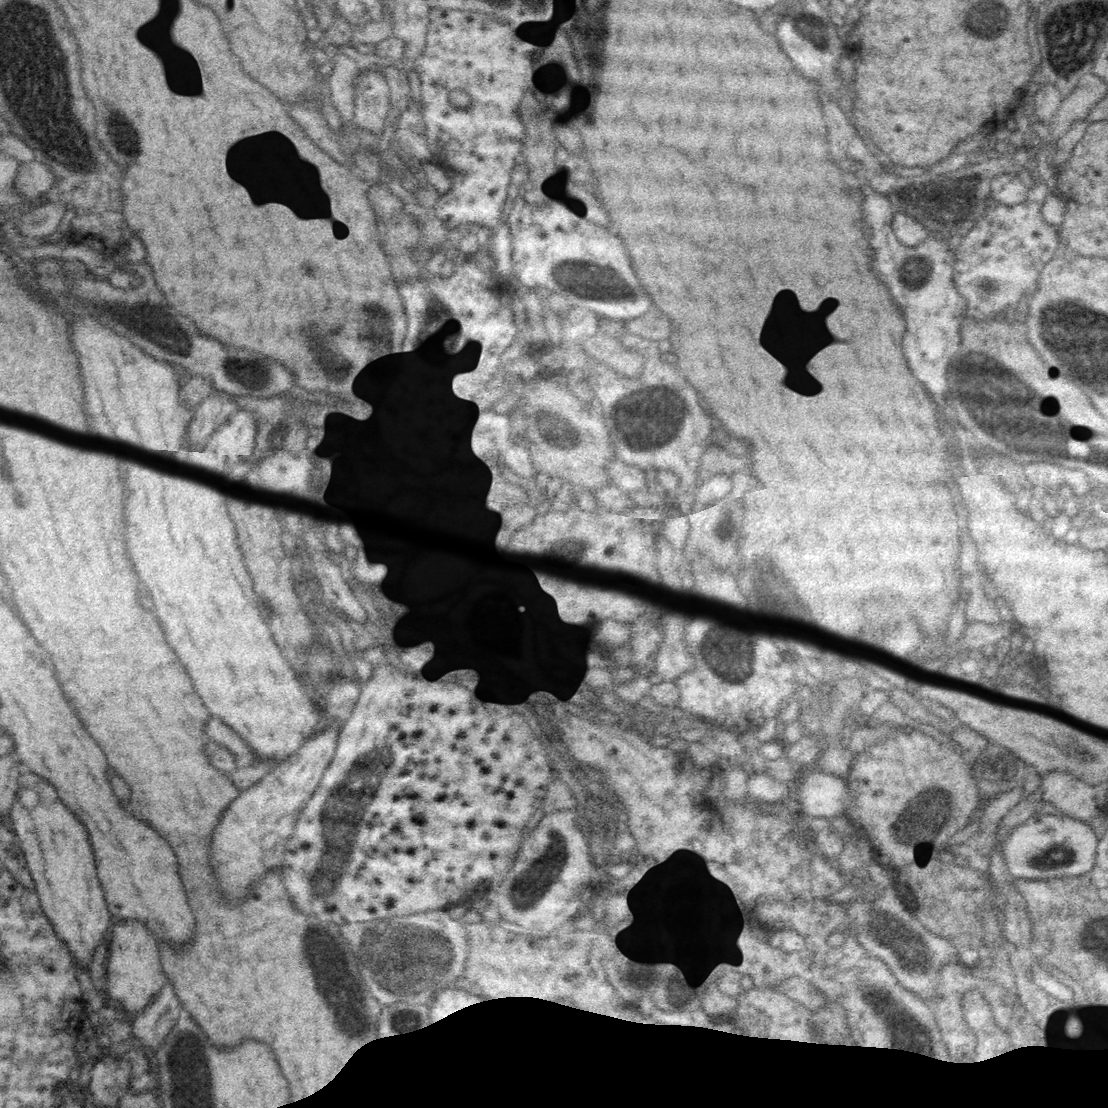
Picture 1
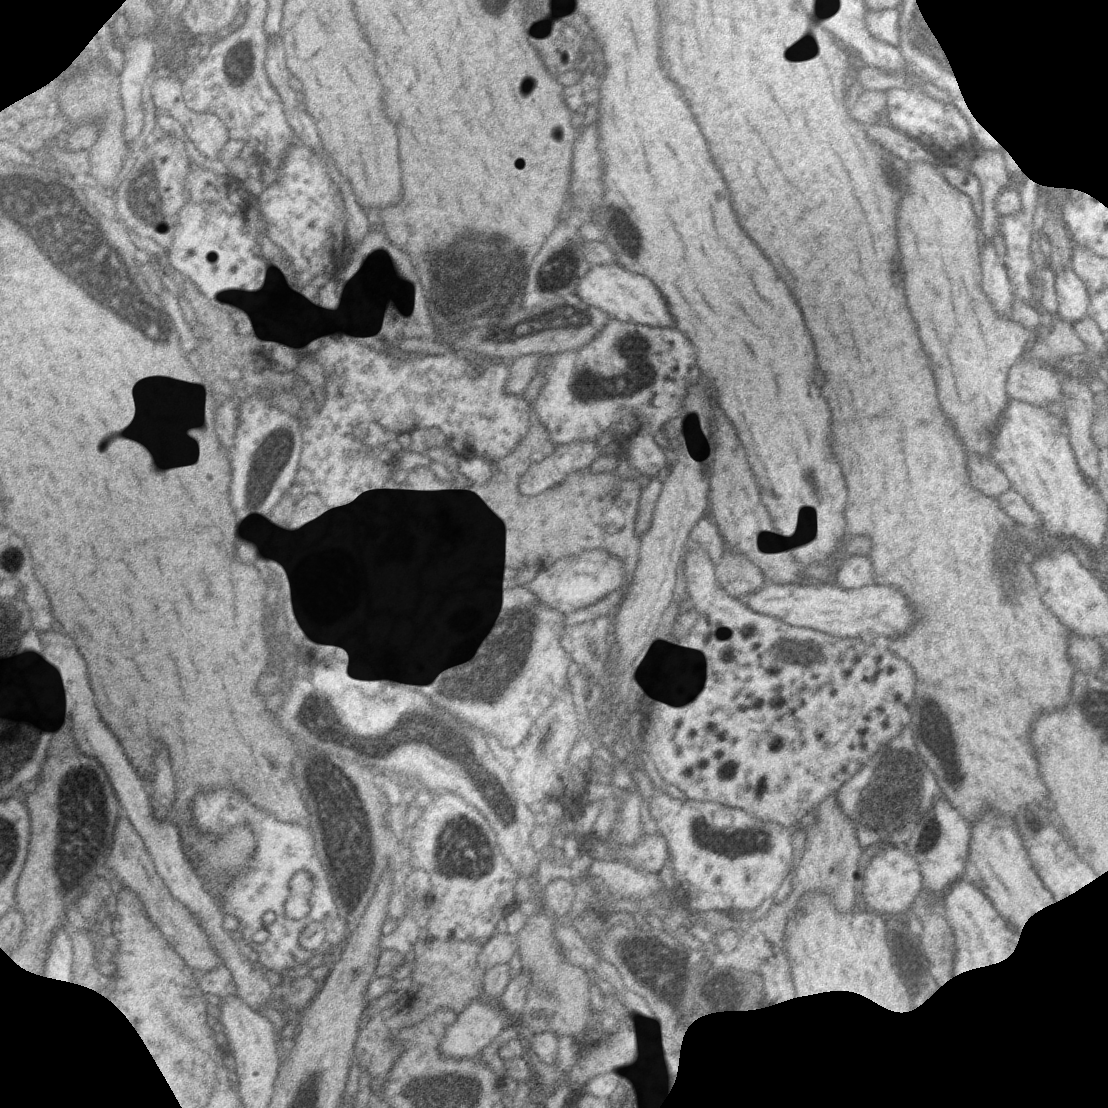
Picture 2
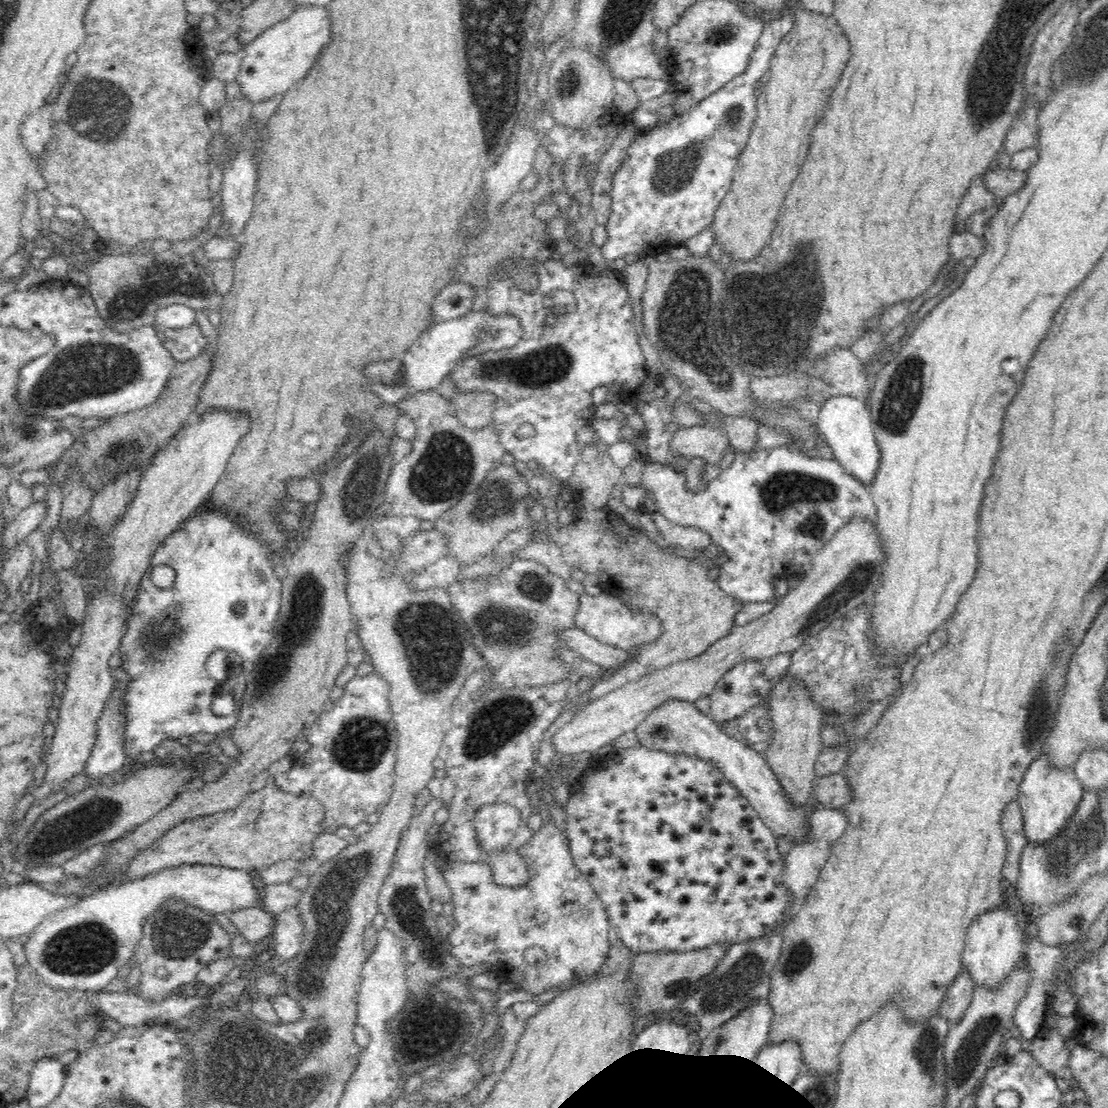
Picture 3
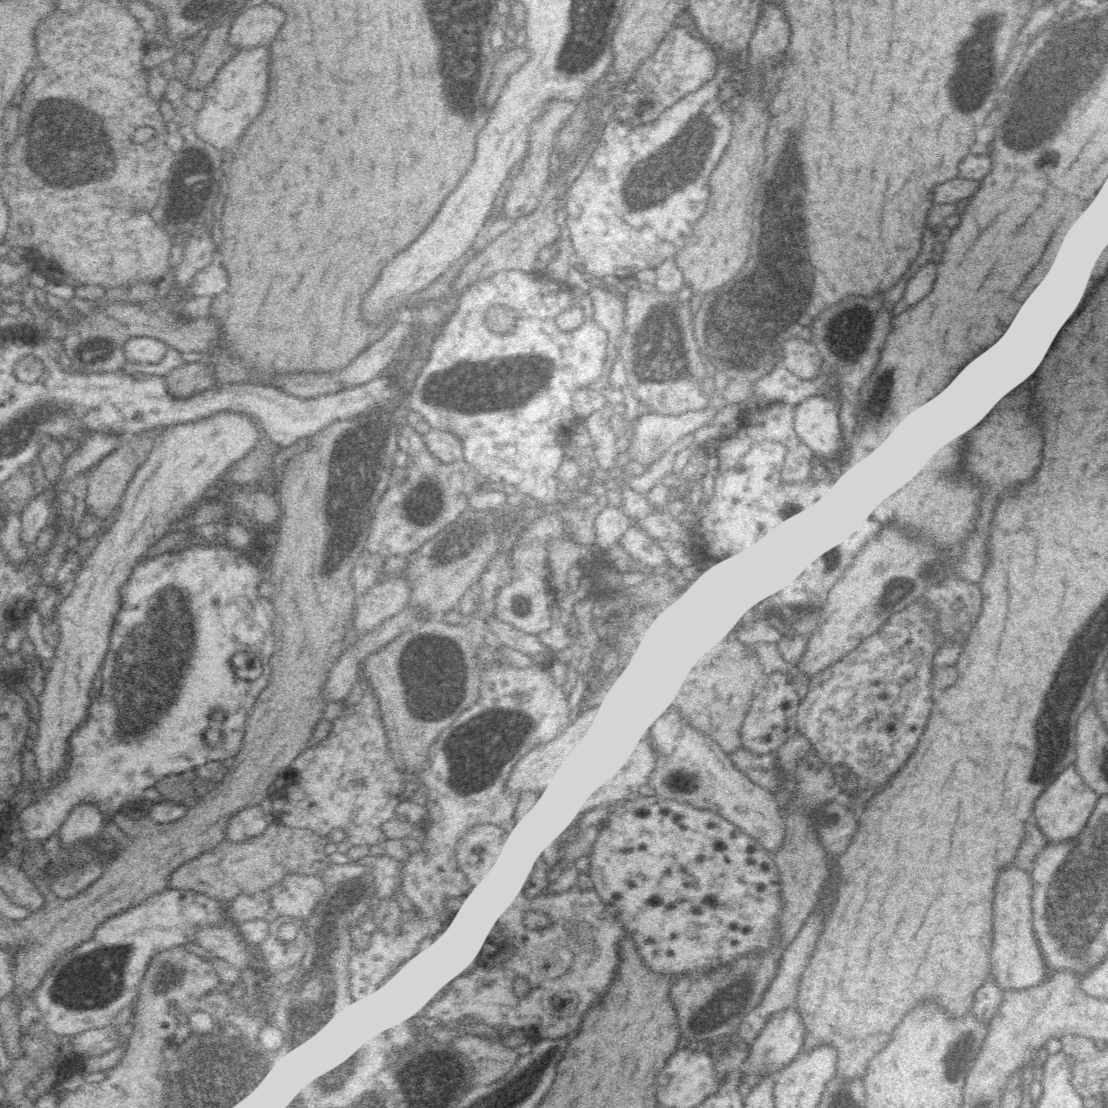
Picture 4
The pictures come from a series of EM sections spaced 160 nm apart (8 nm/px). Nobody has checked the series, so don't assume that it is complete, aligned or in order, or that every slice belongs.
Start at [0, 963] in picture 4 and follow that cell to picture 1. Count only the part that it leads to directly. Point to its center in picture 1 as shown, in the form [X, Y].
[1071, 797]

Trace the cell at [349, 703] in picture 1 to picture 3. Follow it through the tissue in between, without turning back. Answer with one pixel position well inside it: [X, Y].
[756, 730]

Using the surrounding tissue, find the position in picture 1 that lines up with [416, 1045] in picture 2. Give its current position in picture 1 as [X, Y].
[908, 766]

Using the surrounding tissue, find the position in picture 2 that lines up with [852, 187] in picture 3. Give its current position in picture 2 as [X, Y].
[440, 105]

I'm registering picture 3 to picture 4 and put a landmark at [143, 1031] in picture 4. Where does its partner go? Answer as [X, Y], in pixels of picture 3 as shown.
[143, 996]

